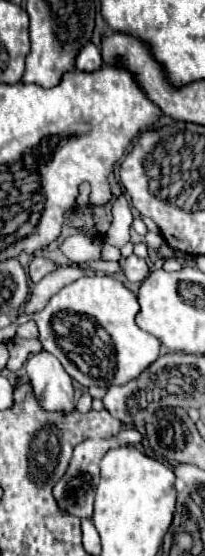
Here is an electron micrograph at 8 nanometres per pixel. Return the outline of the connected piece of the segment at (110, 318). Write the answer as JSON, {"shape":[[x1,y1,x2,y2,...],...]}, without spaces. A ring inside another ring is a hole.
{"shape":[[91,274,63,286,51,296,43,310,21,314,19,322,33,320,39,326,43,348,63,364,73,380,85,388,109,388,111,384,127,384,127,380,135,380,147,364,159,358,161,342,135,324,137,312,137,296,123,282,113,276]]}

